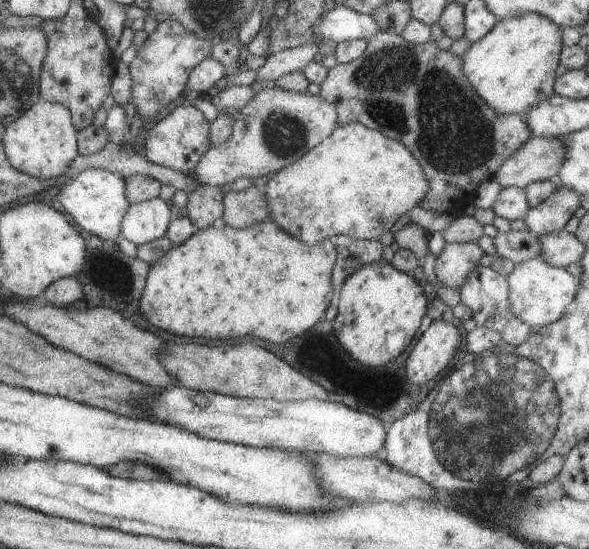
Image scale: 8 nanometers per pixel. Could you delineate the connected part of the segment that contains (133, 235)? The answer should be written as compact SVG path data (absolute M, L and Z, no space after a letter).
M160 197L132 204L121 223L121 235L136 246L166 235L170 207Z

